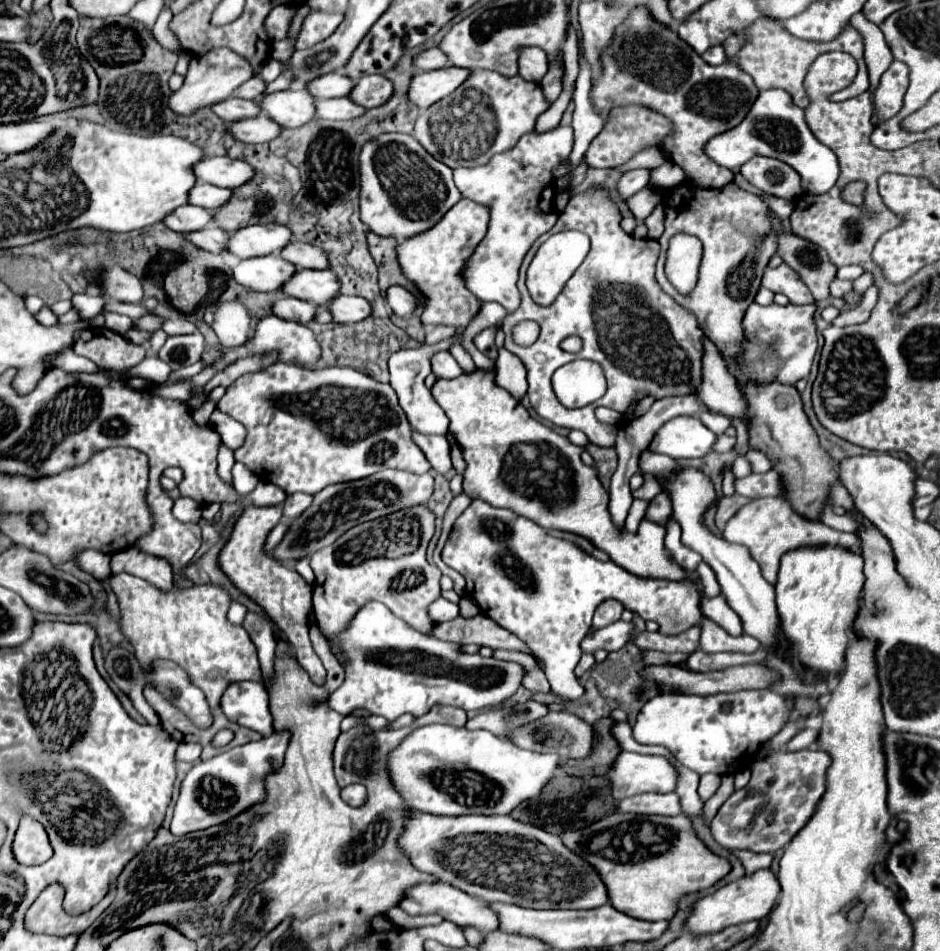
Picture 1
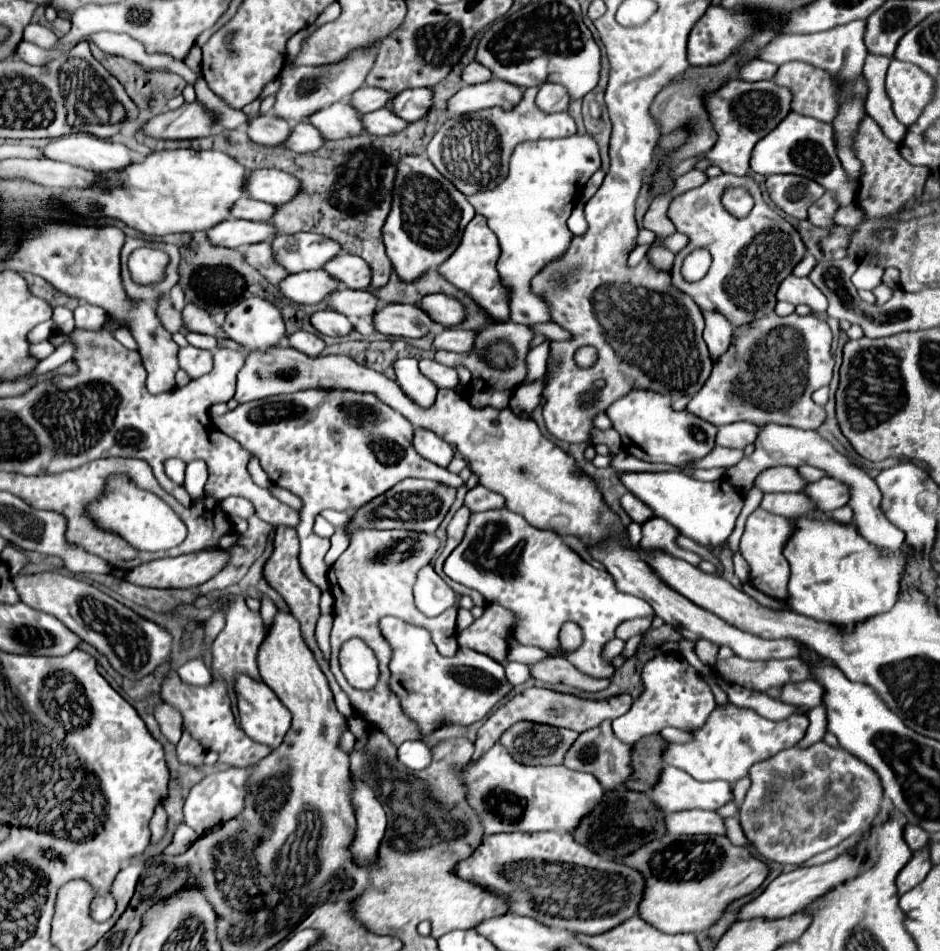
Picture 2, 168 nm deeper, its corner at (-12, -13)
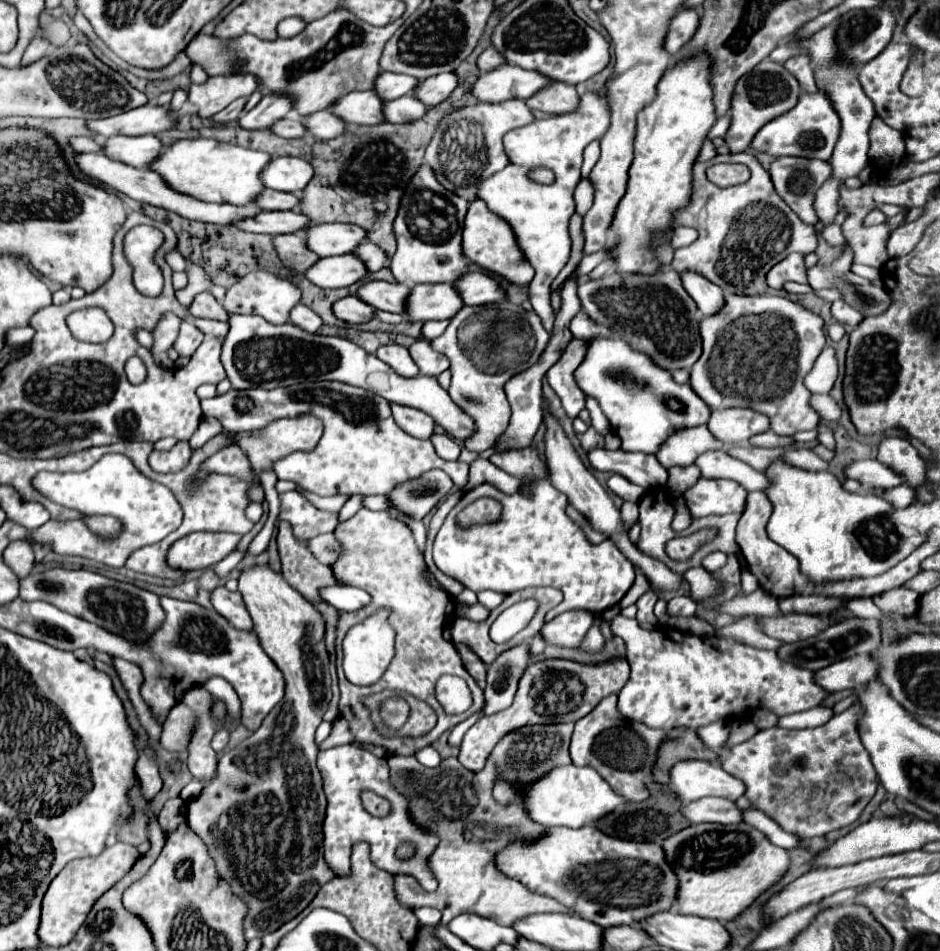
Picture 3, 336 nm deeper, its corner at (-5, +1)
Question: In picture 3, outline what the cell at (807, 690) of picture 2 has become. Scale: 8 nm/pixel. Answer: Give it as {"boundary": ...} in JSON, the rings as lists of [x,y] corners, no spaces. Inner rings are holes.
{"boundary":[[[857,654],[853,658],[839,660],[823,670],[817,670],[815,682],[819,682],[819,686],[823,686],[827,692],[851,690],[875,678],[875,672],[877,664],[869,658],[869,654]]]}

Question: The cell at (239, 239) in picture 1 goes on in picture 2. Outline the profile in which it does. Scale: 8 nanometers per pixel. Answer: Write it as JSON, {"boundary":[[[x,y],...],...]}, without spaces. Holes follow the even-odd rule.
{"boundary":[[[290,234],[272,240],[276,260],[288,268],[288,272],[320,270],[326,262],[342,252],[342,246],[320,234]]]}

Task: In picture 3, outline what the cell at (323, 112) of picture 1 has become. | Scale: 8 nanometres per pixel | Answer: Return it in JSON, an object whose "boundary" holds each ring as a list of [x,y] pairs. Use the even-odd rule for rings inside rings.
{"boundary":[[[409,94],[403,98],[383,102],[385,122],[411,122],[421,118],[425,112],[427,112],[427,106]]]}

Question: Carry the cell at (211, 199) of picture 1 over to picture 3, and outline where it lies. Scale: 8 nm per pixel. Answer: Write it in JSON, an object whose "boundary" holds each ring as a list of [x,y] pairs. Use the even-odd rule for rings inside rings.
{"boundary":[[[263,190],[259,198],[253,202],[261,210],[293,210],[299,204],[299,198],[289,192],[277,192],[277,190]]]}

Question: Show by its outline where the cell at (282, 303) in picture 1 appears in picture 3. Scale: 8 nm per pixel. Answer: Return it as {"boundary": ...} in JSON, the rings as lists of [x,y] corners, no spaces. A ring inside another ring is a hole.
{"boundary":[[[345,296],[345,298],[337,300],[331,306],[331,310],[339,320],[349,322],[349,324],[361,324],[361,322],[367,322],[373,318],[373,308],[365,302],[361,302],[357,296]]]}

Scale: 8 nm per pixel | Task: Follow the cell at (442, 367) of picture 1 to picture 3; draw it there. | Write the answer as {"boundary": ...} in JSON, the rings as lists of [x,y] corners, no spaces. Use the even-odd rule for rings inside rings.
{"boundary":[[[417,340],[409,346],[409,352],[415,364],[419,366],[421,374],[425,376],[439,376],[443,370],[449,368],[449,358],[435,352],[427,340]]]}

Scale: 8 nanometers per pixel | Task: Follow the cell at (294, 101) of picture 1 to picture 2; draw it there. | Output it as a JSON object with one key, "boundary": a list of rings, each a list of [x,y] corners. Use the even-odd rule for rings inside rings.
{"boundary":[[[348,102],[330,104],[328,108],[322,108],[322,112],[316,112],[310,116],[310,124],[314,124],[326,140],[340,140],[348,136],[362,134],[362,114]]]}

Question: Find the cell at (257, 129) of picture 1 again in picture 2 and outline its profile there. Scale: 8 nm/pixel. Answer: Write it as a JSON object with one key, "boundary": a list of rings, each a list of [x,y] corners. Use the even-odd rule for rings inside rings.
{"boundary":[[[302,122],[294,126],[294,132],[290,134],[290,140],[286,140],[284,146],[294,152],[316,152],[324,142],[326,140],[312,124]]]}

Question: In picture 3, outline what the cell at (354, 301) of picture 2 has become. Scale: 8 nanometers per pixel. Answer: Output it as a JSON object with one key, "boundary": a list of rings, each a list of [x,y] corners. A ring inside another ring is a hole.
{"boundary":[[[381,280],[365,282],[357,290],[359,300],[369,302],[369,306],[373,306],[377,310],[387,310],[387,312],[397,312],[397,314],[403,314],[407,294],[409,294],[409,286],[389,284],[389,282],[381,282]]]}

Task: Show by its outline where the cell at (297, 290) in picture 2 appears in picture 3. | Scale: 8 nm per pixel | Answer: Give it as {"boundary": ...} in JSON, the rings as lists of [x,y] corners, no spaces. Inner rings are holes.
{"boundary":[[[353,254],[321,258],[305,270],[305,278],[319,288],[345,288],[361,280],[365,274],[365,264]]]}

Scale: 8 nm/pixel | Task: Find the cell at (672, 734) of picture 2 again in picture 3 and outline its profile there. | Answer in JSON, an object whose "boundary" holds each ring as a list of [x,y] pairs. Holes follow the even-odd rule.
{"boundary":[[[713,722],[711,726],[703,726],[697,730],[701,742],[705,744],[705,748],[721,752],[725,746],[725,740],[729,736],[729,724],[727,722]]]}

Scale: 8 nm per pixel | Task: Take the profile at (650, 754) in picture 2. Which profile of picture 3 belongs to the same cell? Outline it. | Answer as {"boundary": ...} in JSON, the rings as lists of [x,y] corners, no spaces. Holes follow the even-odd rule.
{"boundary":[[[691,728],[669,730],[665,742],[659,746],[657,762],[651,770],[653,780],[659,784],[667,784],[671,766],[685,760],[685,758],[699,758],[699,760],[711,760],[713,762],[717,758],[717,754],[703,748],[695,730],[691,730]]]}

